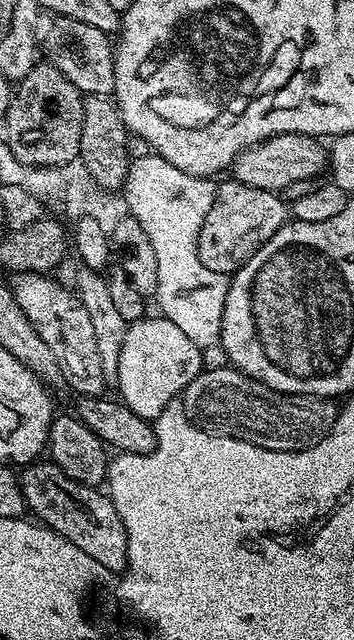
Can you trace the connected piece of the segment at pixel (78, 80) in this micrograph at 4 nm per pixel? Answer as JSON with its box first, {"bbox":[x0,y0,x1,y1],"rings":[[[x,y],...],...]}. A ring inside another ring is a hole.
{"bbox":[39,16,115,95],"rings":[[[57,16],[52,21],[45,34],[43,30],[43,37],[39,42],[44,61],[59,68],[59,72],[63,72],[63,76],[67,76],[67,80],[71,80],[71,84],[75,84],[82,95],[112,95],[115,84],[115,46],[110,35],[99,32],[99,28],[91,28],[91,24],[83,24],[83,20]]]}

